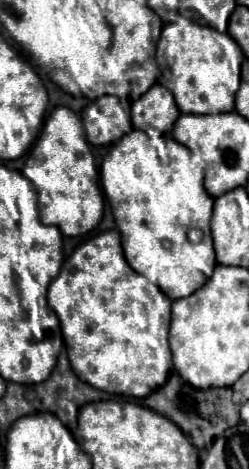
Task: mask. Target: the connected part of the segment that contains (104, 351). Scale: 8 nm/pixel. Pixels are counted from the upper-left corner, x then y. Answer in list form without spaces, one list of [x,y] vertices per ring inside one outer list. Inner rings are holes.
[[[118,230],[102,232],[74,250],[48,288],[48,306],[60,320],[70,366],[80,380],[98,390],[134,398],[144,398],[166,382],[172,371],[172,355],[168,346],[172,300],[168,300],[156,284],[128,266]]]

